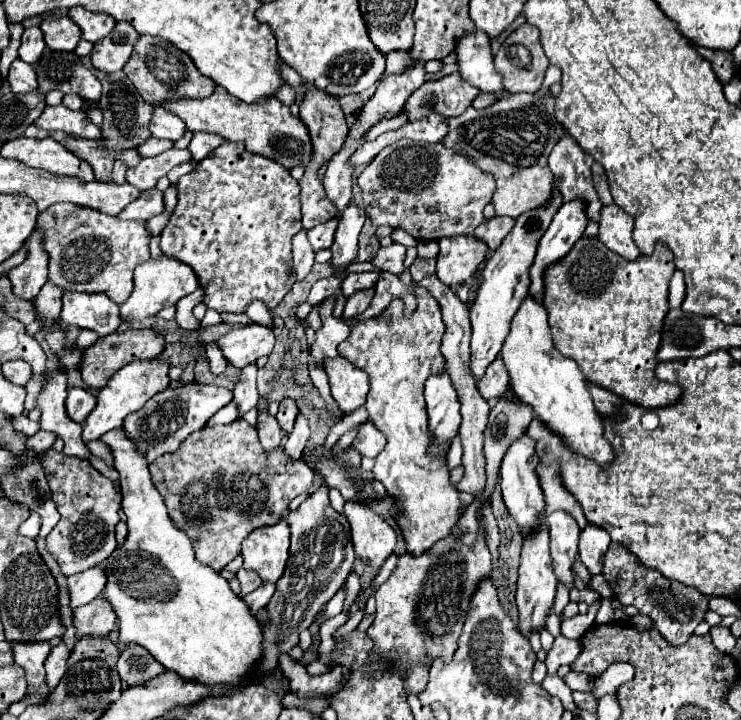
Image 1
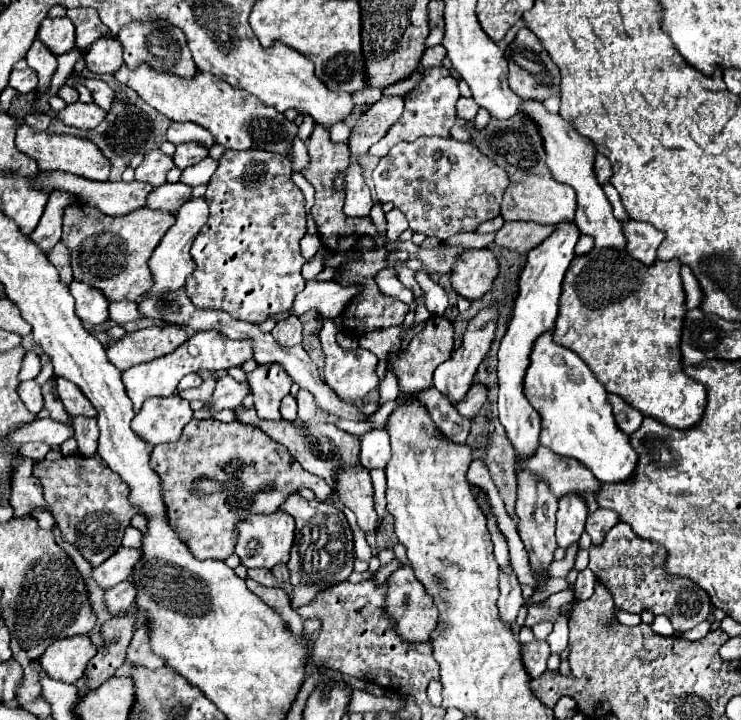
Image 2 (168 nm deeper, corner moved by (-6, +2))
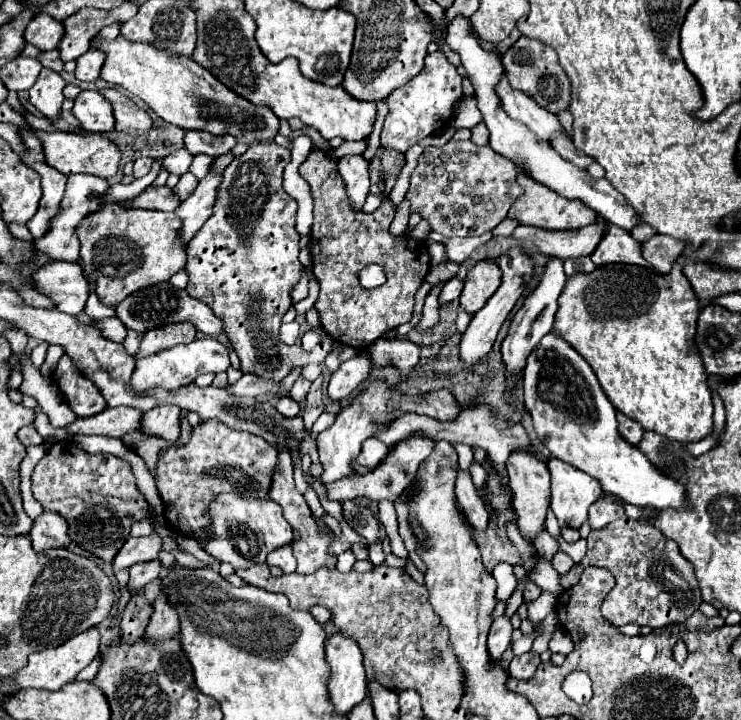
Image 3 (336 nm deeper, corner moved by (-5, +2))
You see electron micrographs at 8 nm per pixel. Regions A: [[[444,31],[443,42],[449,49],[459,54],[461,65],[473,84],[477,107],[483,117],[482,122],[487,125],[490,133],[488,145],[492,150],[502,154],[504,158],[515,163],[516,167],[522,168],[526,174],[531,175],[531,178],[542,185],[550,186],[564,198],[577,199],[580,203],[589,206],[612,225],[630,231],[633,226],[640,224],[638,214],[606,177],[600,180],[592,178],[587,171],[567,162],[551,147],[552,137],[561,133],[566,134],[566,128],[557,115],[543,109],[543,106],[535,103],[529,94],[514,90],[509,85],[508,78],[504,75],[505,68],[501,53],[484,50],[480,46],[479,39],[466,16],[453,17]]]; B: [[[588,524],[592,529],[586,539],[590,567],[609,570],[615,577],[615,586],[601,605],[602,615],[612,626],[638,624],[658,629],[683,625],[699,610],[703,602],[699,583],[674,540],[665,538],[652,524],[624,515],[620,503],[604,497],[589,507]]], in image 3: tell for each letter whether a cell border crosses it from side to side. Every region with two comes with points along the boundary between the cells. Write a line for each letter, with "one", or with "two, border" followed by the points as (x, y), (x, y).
A: two, border (504, 75), (495, 87), (502, 109), (510, 117), (520, 121), (538, 141), (550, 145)
B: two, border (624, 515), (599, 529), (592, 530)

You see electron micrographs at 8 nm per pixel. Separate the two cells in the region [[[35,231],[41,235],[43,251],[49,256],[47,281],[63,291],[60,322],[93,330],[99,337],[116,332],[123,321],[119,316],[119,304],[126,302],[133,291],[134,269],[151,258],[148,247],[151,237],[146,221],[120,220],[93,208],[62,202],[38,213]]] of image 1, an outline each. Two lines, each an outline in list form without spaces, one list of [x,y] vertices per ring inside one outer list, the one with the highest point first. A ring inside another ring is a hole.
[[[71,202],[56,203],[38,213],[35,231],[41,235],[43,251],[49,256],[47,281],[62,291],[104,293],[118,305],[131,296],[134,269],[151,258],[148,247],[151,237],[146,229],[146,221],[120,220]]]
[[[63,291],[60,322],[97,332],[99,337],[113,334],[122,324],[119,305],[104,293]]]

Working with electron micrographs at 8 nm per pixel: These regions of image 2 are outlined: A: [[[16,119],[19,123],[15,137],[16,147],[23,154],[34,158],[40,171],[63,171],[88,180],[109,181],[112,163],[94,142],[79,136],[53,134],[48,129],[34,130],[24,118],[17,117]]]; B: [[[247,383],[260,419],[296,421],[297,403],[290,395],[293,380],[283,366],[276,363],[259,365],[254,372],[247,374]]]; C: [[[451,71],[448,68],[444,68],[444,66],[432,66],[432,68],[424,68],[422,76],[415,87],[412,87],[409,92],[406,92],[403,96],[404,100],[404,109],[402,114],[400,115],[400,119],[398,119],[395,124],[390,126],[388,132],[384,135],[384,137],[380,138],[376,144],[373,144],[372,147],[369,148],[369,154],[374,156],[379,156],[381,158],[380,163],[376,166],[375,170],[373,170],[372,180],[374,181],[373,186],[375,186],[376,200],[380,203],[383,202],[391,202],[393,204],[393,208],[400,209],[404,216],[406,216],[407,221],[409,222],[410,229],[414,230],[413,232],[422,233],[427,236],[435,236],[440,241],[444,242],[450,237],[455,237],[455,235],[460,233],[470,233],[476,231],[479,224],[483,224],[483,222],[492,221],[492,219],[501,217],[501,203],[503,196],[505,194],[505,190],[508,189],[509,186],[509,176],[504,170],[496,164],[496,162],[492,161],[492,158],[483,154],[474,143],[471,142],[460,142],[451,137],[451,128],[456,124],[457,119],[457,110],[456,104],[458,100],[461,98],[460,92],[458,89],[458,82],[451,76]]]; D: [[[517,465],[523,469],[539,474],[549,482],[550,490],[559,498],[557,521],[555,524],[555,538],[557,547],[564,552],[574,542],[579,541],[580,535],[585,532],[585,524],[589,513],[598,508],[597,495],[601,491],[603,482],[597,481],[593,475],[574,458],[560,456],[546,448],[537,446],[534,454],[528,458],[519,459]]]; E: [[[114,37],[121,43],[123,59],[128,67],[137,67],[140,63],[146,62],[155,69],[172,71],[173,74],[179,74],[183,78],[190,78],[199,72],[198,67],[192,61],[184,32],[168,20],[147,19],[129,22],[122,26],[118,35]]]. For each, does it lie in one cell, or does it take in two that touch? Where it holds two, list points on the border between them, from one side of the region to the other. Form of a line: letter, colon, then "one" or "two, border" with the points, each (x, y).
A: one
B: two, border (289, 394), (279, 403), (281, 418)
C: two, border (450, 137), (420, 136), (413, 141), (399, 141), (382, 158)
D: two, border (559, 499), (565, 493), (577, 492), (585, 500), (589, 512)
E: one

